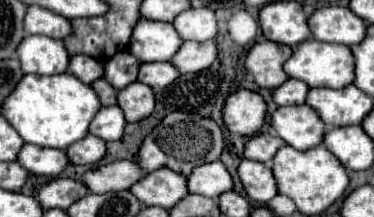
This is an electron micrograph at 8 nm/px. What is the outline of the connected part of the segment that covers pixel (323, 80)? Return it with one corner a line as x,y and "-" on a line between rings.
311,38
307,42
301,42
293,50
291,58
283,64
283,70
287,72
289,78
297,78
297,80
303,80
305,84
309,84
309,88
317,88
317,86
343,88
353,82
353,54
351,54
349,46
317,42

